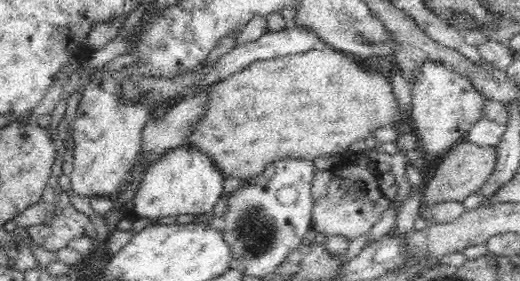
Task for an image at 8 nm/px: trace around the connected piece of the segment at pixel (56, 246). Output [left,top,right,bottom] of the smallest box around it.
[25,192,97,254]

